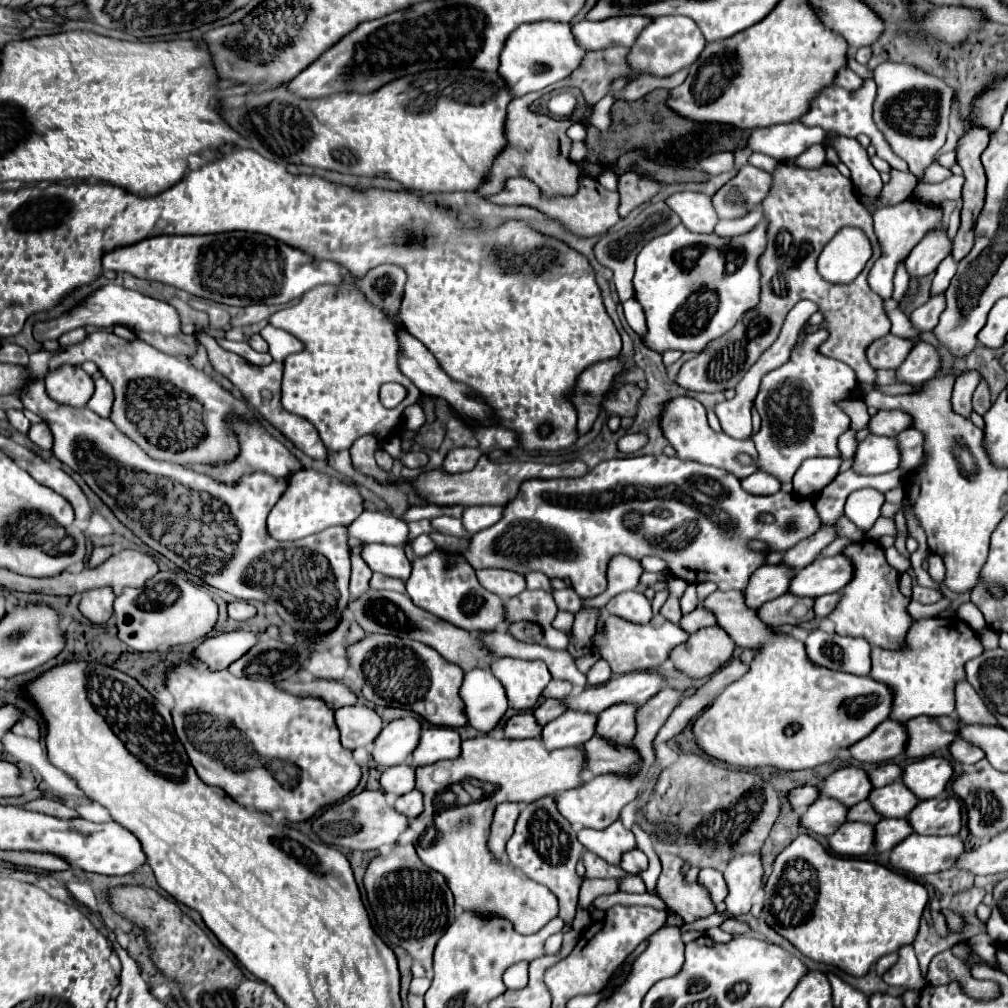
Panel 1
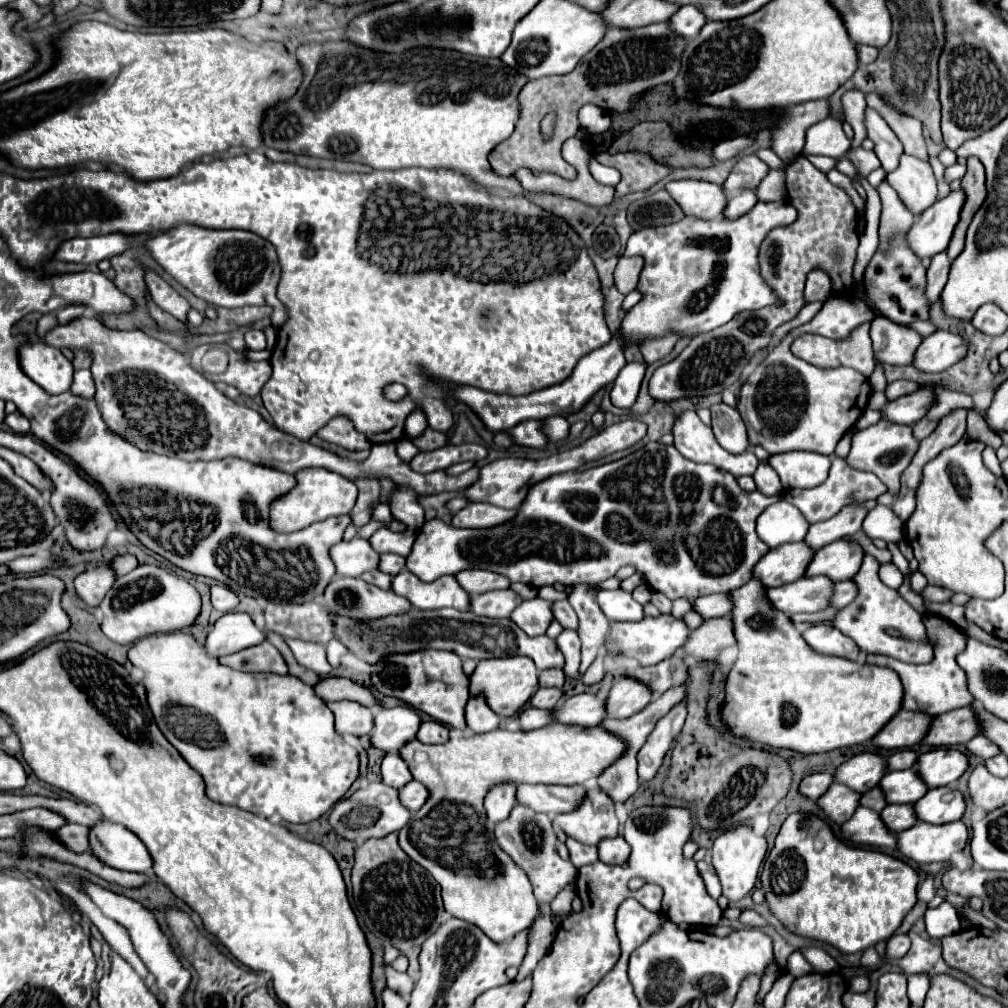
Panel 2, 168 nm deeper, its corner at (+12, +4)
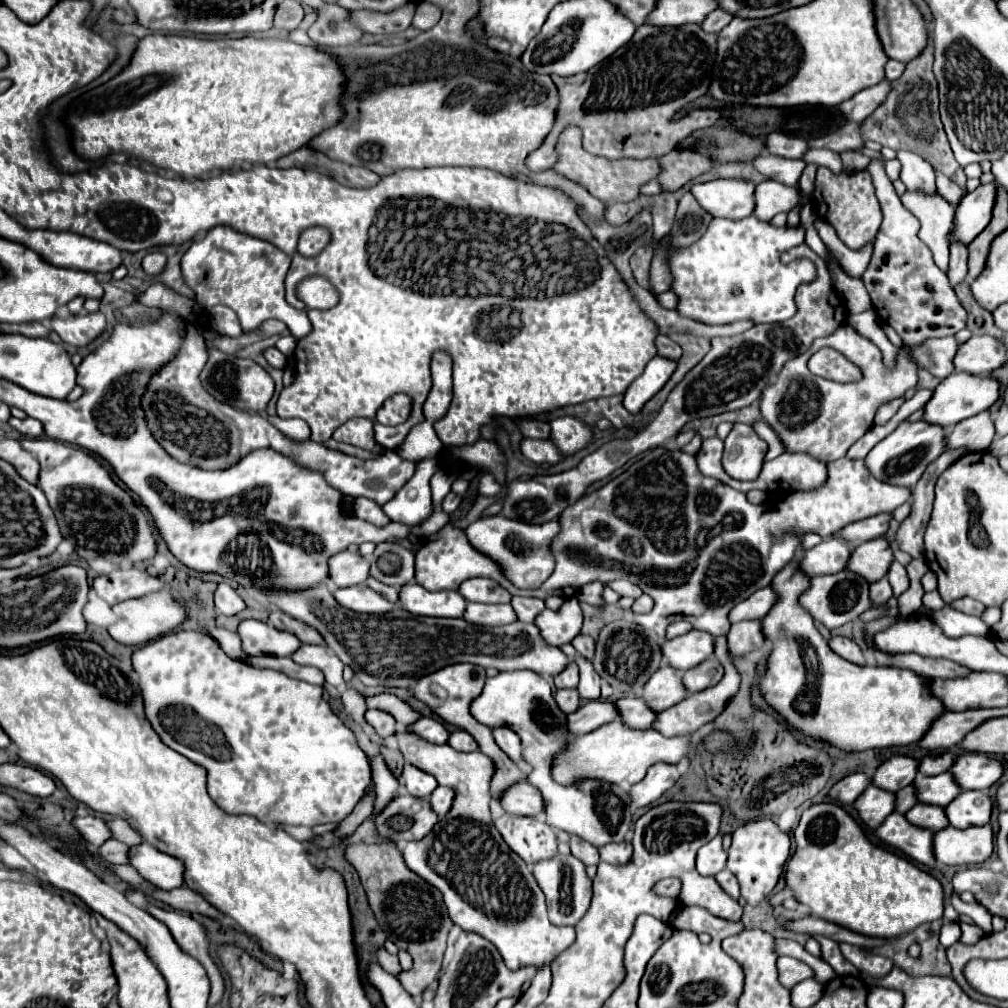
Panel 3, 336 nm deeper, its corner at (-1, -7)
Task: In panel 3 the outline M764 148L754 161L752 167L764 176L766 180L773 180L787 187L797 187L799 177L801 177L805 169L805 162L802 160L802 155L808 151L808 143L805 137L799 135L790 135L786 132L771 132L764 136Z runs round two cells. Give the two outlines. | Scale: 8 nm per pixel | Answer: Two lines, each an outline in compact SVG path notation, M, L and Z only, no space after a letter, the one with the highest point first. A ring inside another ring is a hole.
M771 132L764 136L764 148L760 156L774 156L782 159L802 159L802 155L808 151L808 143L805 137L790 135L786 132Z
M758 156L752 161L752 167L766 180L776 181L787 187L798 186L805 165L802 159L782 159L774 156Z

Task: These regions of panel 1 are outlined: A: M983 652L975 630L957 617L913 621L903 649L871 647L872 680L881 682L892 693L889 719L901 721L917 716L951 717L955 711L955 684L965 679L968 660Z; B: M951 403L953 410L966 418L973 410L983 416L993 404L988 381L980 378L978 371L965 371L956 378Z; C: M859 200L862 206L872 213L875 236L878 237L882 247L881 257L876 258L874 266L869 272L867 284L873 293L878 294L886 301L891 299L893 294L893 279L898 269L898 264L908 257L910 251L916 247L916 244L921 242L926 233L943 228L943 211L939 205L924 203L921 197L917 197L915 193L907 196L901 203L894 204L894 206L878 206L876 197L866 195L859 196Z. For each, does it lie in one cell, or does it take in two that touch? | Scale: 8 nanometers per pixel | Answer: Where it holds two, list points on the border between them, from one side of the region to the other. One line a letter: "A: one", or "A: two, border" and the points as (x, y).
A: one
B: two, border (980, 378), (971, 395), (970, 402), (973, 409)
C: one

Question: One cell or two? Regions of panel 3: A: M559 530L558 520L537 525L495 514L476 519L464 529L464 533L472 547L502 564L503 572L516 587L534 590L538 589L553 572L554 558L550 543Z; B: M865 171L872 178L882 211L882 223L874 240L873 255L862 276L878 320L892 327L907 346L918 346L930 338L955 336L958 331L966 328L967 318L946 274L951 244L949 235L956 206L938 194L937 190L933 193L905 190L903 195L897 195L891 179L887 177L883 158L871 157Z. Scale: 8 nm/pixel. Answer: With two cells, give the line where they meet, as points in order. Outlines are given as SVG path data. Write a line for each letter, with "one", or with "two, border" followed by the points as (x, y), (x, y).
A: one
B: two, border (900, 196), (900, 202), (919, 223), (918, 238), (928, 248), (934, 262), (945, 272)

